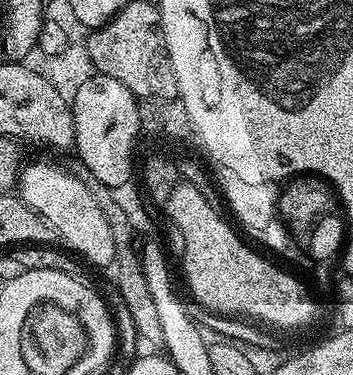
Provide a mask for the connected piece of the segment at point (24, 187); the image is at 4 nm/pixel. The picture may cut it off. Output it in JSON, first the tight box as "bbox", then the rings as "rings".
{"bbox":[19,163,116,267],"rings":[[[29,163],[20,168],[19,174],[19,194],[24,203],[35,213],[39,213],[51,225],[55,225],[57,238],[70,252],[82,255],[89,263],[94,263],[97,267],[105,267],[116,260],[115,241],[111,233],[111,224],[107,221],[105,210],[97,203],[95,196],[85,188],[83,181],[76,174],[64,171],[61,167],[56,167],[53,163]]]}

